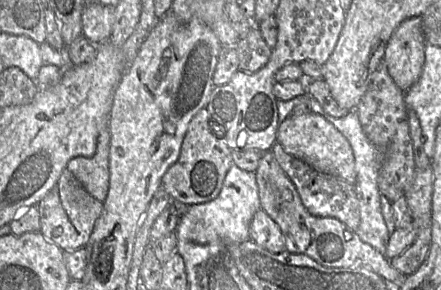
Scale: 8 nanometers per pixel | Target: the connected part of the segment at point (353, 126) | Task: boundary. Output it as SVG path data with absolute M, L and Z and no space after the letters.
M304 93L288 101L277 100L278 118L283 121L296 105L302 102L310 104L310 110L321 115L326 121L331 123L348 141L355 163L356 180L354 183L356 194L359 199L360 223L356 229L357 236L365 243L372 246L377 251L385 254L388 238L390 236L385 215L381 206L381 194L378 189L378 175L384 158L384 151L376 147L364 134L358 115L354 110L349 111L341 117L328 115L322 106L309 94Z

